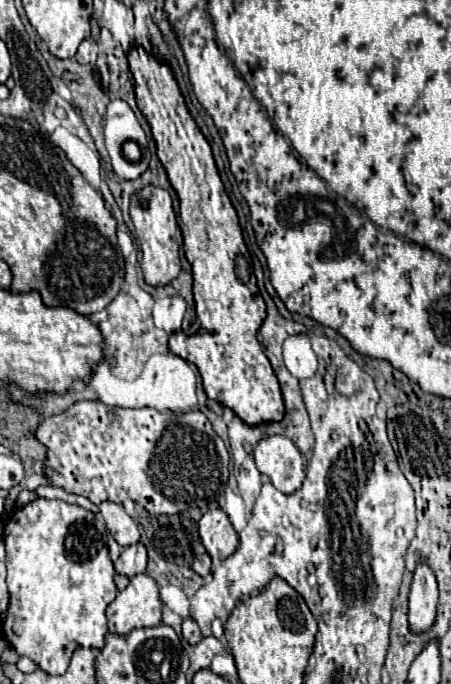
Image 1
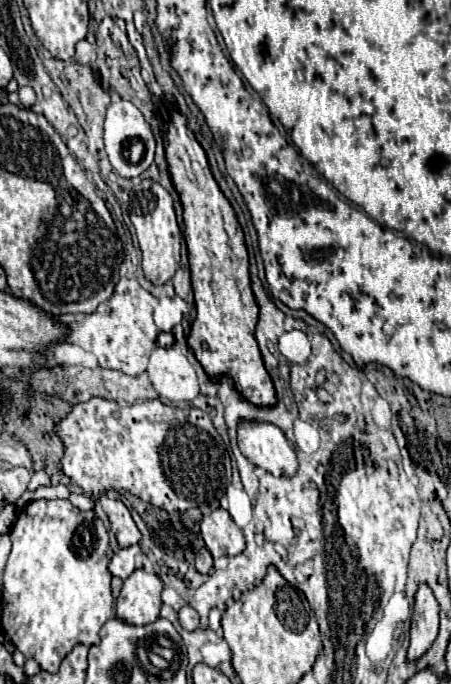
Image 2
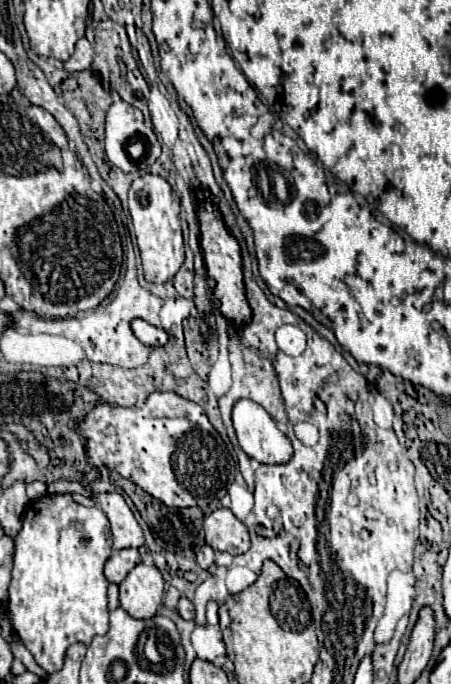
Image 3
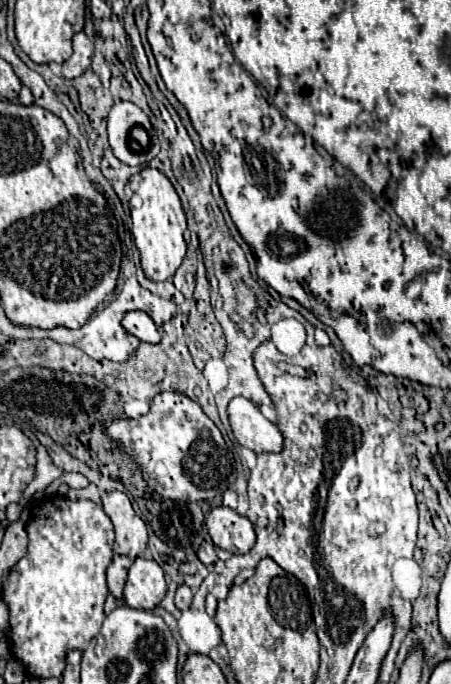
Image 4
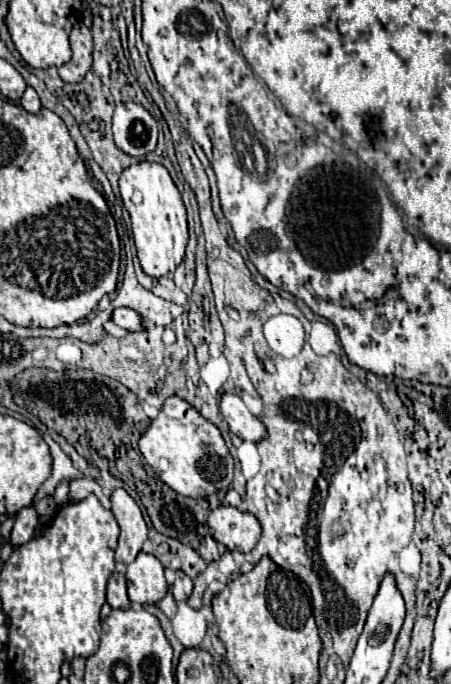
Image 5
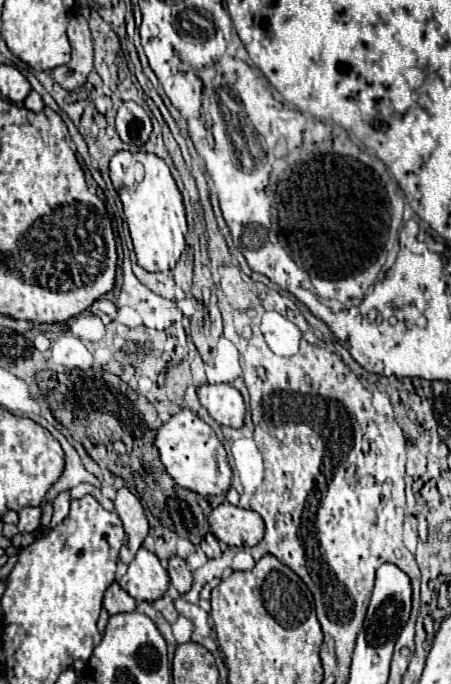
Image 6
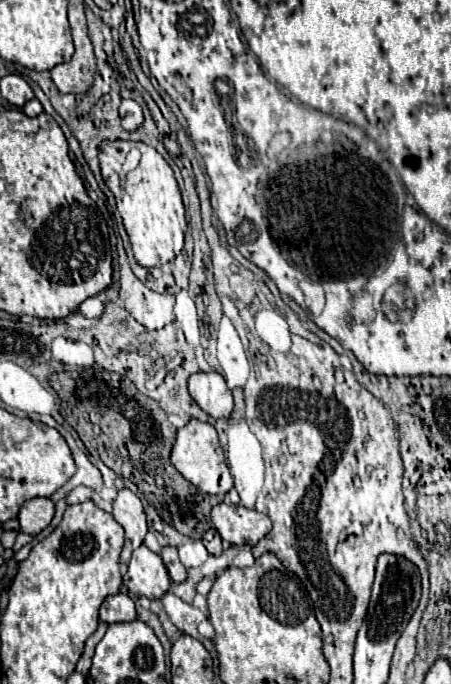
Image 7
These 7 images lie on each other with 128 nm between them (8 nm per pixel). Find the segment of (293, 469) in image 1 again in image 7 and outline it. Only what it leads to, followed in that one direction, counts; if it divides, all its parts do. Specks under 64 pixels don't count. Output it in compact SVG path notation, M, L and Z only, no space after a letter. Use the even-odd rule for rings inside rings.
M196 372L188 380L188 390L196 404L212 418L230 418L234 412L234 398L226 380L218 372Z

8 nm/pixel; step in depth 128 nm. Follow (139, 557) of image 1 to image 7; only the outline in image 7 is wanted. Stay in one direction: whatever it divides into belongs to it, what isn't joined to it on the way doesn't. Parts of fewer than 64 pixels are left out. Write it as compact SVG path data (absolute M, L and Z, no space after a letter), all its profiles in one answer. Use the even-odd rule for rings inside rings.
M112 594L108 596L102 606L100 606L100 620L112 624L112 622L128 622L128 620L136 620L136 608L134 608L134 600L124 594Z

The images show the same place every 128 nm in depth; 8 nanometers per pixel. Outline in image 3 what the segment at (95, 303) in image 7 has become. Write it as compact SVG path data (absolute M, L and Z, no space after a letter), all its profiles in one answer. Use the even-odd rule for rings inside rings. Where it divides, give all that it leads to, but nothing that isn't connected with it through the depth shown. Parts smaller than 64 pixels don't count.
M134 320L134 322L132 322L132 330L134 330L134 334L136 334L136 338L138 338L140 342L144 342L146 346L152 346L152 348L164 346L169 339L168 334L166 334L162 328L150 326L150 324L144 322L144 320Z

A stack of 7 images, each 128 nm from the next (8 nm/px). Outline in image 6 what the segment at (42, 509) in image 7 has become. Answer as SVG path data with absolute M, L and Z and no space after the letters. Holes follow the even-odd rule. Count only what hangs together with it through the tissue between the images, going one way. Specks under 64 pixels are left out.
M26 506L20 510L18 530L20 532L34 532L40 526L40 506Z

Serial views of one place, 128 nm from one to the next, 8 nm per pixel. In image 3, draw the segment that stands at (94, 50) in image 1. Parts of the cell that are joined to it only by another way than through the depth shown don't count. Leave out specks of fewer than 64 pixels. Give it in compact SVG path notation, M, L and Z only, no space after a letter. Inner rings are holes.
M80 38L76 42L76 52L70 56L70 60L64 64L66 70L70 72L80 72L80 70L88 70L94 58L94 48L86 38Z

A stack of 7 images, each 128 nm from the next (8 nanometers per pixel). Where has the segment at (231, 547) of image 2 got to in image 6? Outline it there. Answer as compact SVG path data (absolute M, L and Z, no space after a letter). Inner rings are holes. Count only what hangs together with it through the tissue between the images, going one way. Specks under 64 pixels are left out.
M222 502L218 508L214 508L208 516L208 522L214 536L228 546L252 548L264 538L264 520L260 514L228 502Z

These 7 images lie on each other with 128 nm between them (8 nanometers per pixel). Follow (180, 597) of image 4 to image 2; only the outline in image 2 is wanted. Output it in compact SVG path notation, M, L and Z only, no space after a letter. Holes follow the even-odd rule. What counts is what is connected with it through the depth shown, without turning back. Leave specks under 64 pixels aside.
M184 606L180 612L178 612L178 618L180 618L180 624L184 630L188 632L194 632L198 628L198 616L196 616L196 610L190 608L190 606Z

